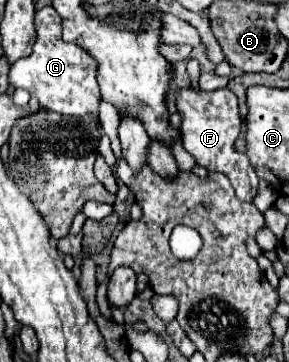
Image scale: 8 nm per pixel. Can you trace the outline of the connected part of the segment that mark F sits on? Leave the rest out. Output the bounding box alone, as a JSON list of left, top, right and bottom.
[178,88,258,202]

